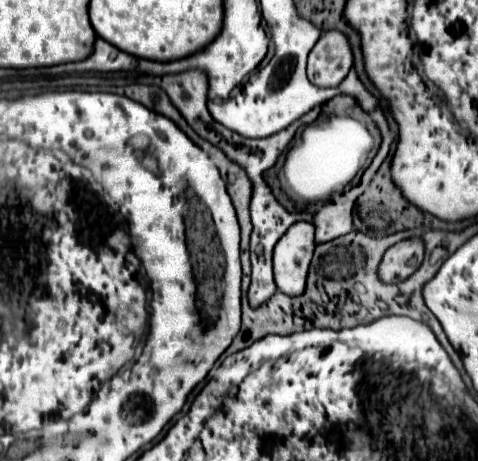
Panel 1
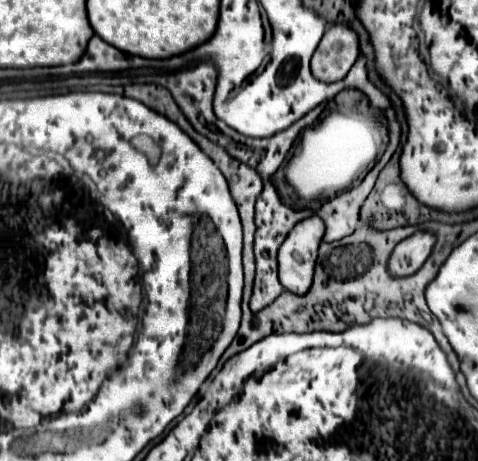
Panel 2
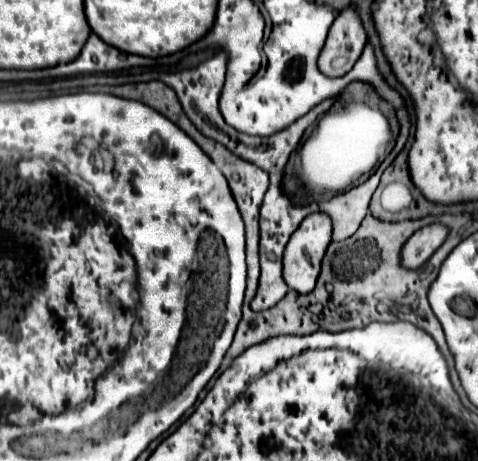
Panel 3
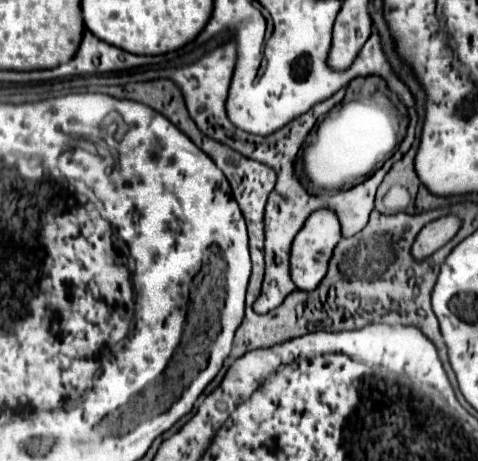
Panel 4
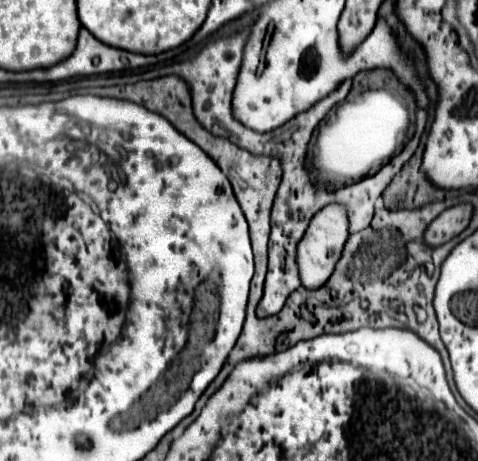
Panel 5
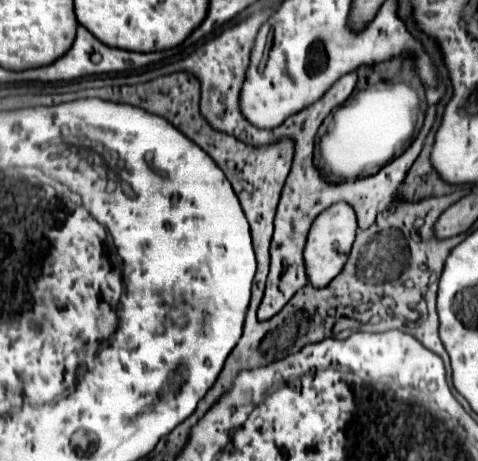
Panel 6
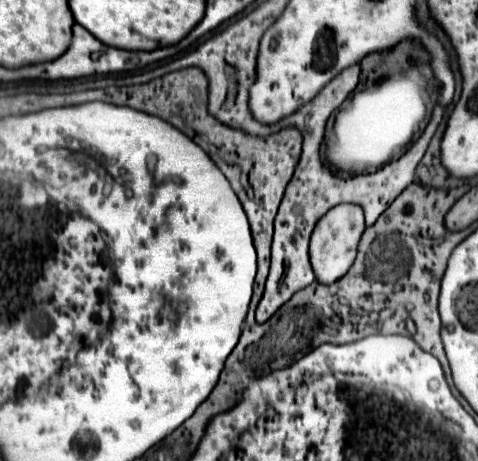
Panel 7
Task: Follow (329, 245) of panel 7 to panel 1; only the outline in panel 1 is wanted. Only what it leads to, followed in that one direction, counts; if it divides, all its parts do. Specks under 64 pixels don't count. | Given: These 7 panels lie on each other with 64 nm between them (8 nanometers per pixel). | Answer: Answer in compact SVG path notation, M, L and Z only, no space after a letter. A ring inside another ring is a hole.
M310 222L292 224L292 228L288 228L288 232L278 240L272 268L280 292L288 296L300 296L304 292L314 246L314 226Z

